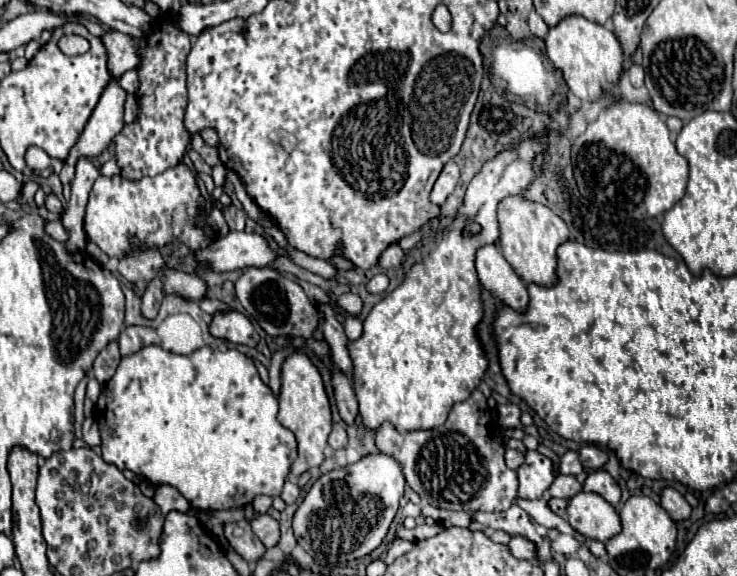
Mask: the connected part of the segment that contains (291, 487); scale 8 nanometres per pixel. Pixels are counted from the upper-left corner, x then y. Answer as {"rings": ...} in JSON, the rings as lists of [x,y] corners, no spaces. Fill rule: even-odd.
{"rings":[[[288,480],[288,482],[284,484],[282,492],[280,492],[280,498],[282,498],[286,504],[294,504],[298,496],[300,496],[300,488],[298,488],[292,480]]]}

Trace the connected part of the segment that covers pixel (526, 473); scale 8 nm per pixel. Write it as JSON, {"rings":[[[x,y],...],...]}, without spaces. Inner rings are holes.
{"rings":[[[536,450],[526,452],[524,464],[518,468],[518,496],[526,500],[542,498],[554,482],[552,460]]]}

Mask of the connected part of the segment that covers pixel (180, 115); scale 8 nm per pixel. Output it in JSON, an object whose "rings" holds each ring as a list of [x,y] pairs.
{"rings":[[[156,26],[148,36],[132,38],[140,62],[136,66],[140,86],[136,90],[138,116],[132,124],[114,136],[114,156],[120,166],[120,176],[126,180],[140,180],[144,176],[156,176],[182,162],[182,156],[190,142],[190,132],[184,128],[184,112],[188,104],[186,96],[186,56],[190,52],[190,36],[172,26]]]}

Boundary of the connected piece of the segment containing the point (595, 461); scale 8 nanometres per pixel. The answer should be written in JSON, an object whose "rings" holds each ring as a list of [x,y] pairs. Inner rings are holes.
{"rings":[[[592,444],[582,446],[578,450],[578,456],[580,456],[580,462],[582,462],[582,466],[586,470],[600,470],[606,464],[606,460],[608,460],[608,456],[600,448],[596,448]]]}

